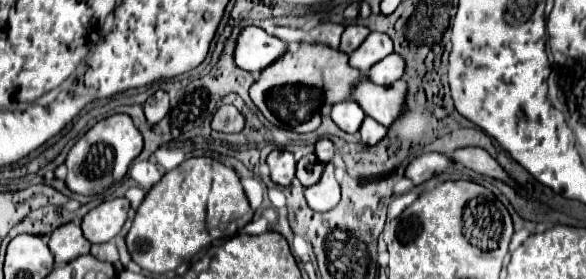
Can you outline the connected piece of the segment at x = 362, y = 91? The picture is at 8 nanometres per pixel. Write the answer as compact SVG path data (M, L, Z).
M369 79L357 81L351 91L351 99L357 101L357 105L375 121L389 127L395 119L395 115L401 113L403 107L403 95L407 91L407 85L403 79L395 81L393 85L375 85Z

